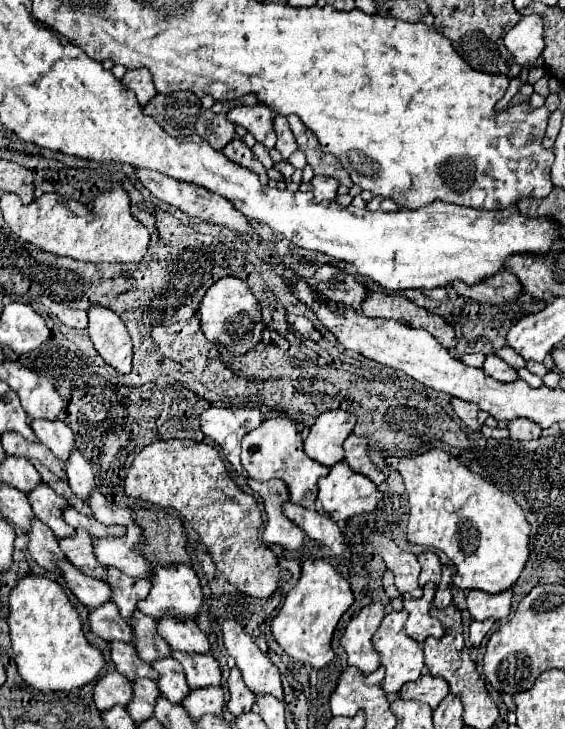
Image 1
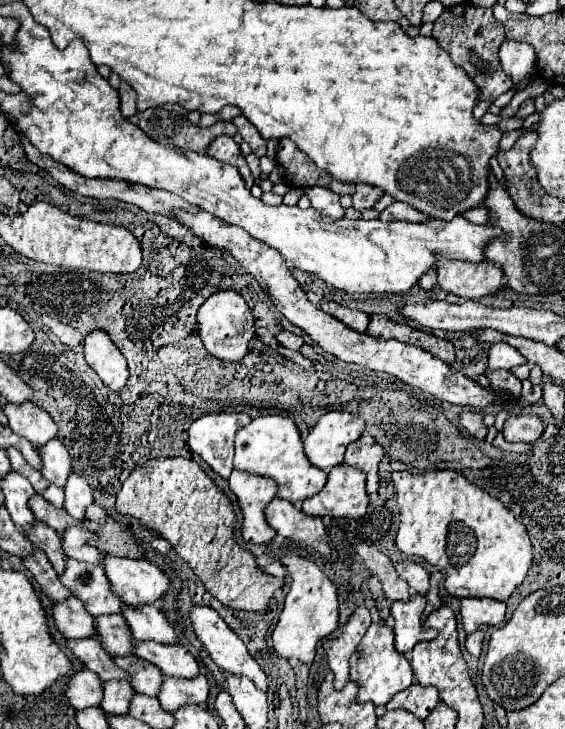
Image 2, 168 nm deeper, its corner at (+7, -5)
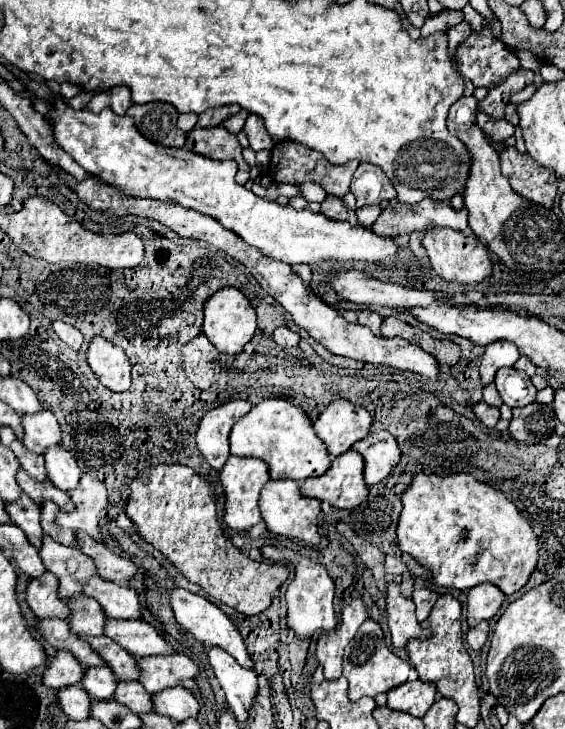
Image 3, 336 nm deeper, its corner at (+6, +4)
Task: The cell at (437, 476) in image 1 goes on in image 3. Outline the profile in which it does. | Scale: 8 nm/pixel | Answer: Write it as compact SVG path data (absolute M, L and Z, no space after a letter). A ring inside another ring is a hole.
M418 473L404 491L402 505L400 549L430 567L440 587L472 589L486 581L510 595L528 581L536 567L538 541L528 521L500 491L468 473Z

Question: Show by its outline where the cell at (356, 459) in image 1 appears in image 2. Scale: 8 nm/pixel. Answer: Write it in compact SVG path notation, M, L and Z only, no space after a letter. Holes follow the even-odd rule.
M361 436L345 452L345 464L355 466L367 474L367 492L377 492L379 488L379 464L383 458L383 446L369 436Z

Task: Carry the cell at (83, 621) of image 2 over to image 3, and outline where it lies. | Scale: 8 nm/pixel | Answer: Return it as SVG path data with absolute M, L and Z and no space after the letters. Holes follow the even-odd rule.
M44 573L28 583L28 605L38 619L68 619L72 615L68 603L58 595L58 581L52 573Z

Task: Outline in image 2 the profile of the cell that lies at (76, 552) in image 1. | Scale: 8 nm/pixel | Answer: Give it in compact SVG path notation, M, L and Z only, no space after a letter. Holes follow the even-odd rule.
M35 520L33 526L31 526L31 530L27 532L27 538L29 538L29 542L35 548L41 548L47 554L51 566L57 572L63 570L63 556L65 554L63 554L63 548L59 546L59 536L57 536L57 532L51 526Z

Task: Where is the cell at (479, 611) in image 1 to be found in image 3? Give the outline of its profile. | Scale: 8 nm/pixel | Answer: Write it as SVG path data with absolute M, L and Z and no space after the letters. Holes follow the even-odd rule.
M482 583L468 591L468 625L476 627L484 619L492 619L504 603L504 593L492 585Z

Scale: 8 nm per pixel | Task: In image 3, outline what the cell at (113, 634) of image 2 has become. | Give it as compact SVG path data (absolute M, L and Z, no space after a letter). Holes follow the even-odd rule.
M76 597L76 601L70 601L68 607L72 609L72 617L68 619L74 633L80 635L102 635L104 633L104 609L100 609L100 603L92 597Z

